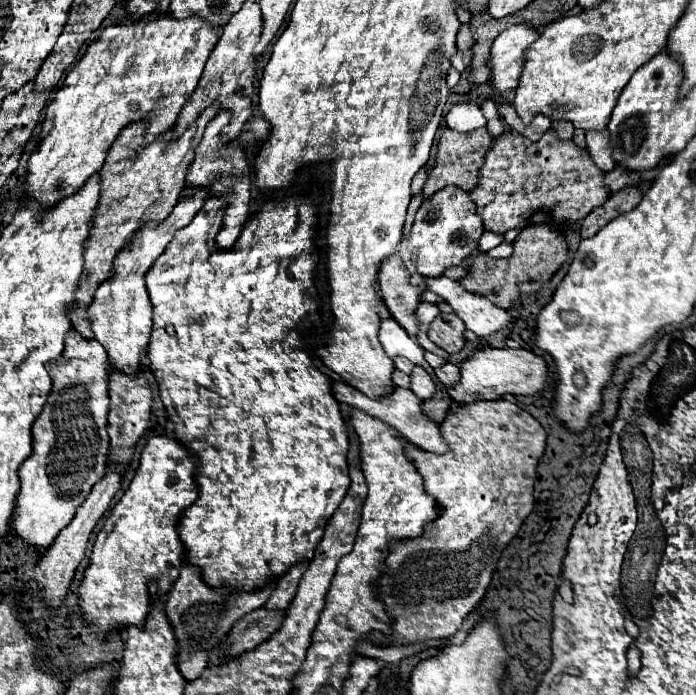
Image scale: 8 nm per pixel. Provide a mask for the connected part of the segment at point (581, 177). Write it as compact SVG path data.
M509 130L495 140L479 172L479 186L469 196L477 204L477 214L483 218L485 230L495 234L543 222L563 230L607 202L609 194L603 186L603 176L605 172L593 164L585 150L577 148L573 140L559 140L555 130L545 132L535 144Z

